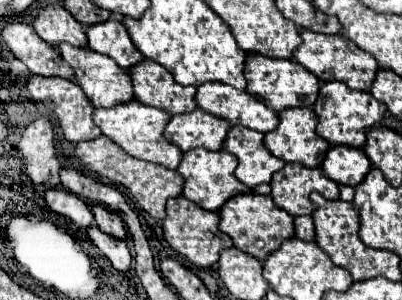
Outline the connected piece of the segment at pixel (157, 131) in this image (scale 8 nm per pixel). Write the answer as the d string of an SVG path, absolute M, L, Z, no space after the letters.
M130 101L128 105L116 105L112 109L94 111L94 123L102 129L106 137L118 143L128 155L142 159L142 161L164 165L168 169L176 169L182 159L182 151L164 137L164 127L168 125L170 119L172 119L170 113L150 107L150 105L142 105L138 101Z

